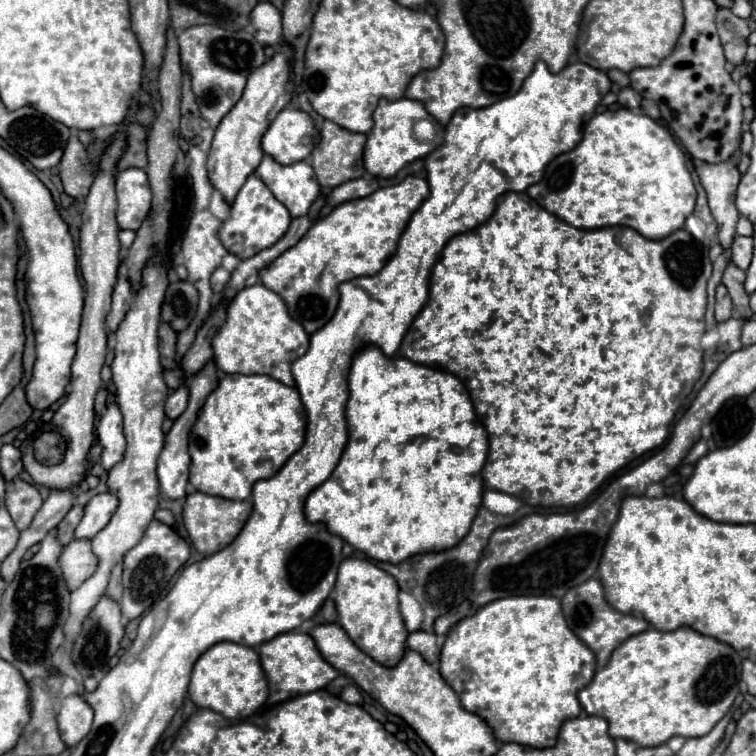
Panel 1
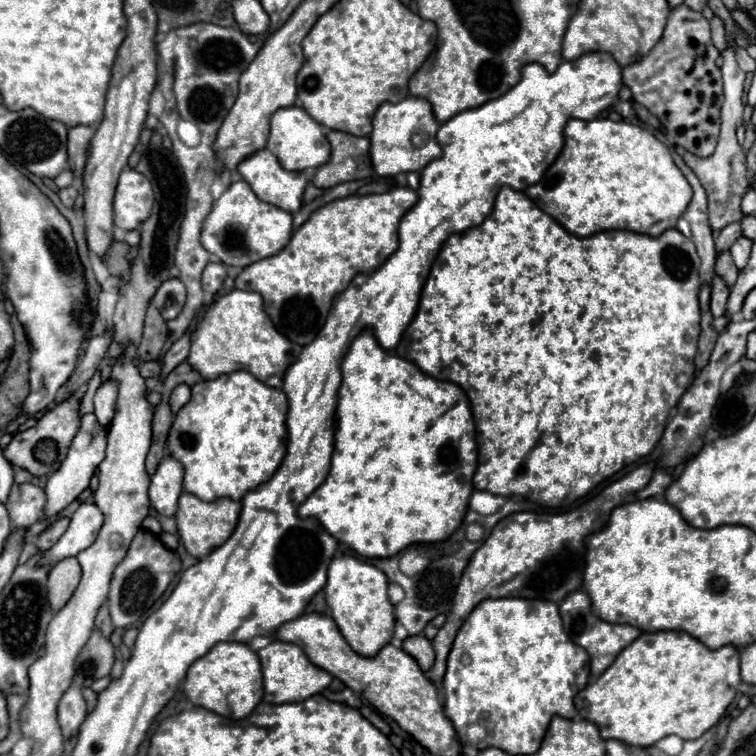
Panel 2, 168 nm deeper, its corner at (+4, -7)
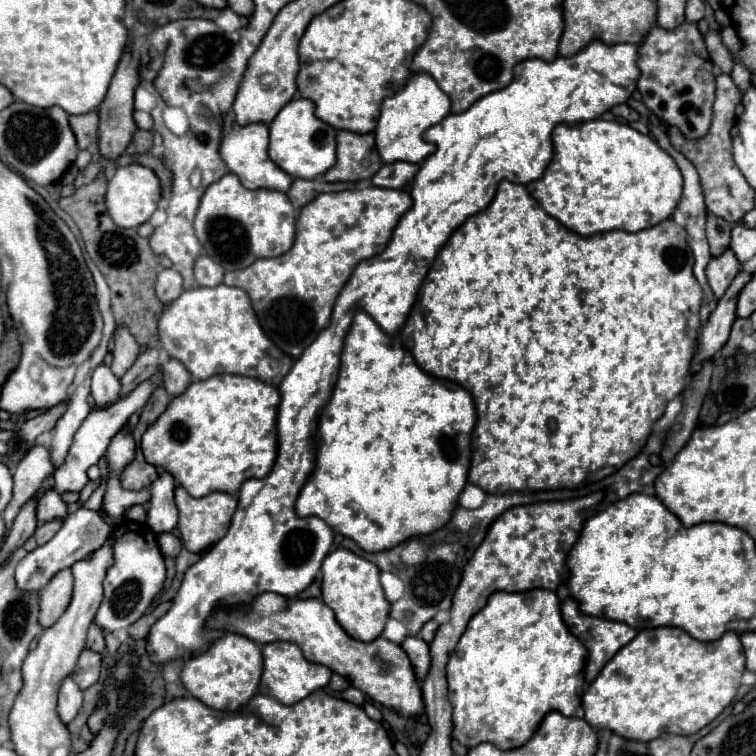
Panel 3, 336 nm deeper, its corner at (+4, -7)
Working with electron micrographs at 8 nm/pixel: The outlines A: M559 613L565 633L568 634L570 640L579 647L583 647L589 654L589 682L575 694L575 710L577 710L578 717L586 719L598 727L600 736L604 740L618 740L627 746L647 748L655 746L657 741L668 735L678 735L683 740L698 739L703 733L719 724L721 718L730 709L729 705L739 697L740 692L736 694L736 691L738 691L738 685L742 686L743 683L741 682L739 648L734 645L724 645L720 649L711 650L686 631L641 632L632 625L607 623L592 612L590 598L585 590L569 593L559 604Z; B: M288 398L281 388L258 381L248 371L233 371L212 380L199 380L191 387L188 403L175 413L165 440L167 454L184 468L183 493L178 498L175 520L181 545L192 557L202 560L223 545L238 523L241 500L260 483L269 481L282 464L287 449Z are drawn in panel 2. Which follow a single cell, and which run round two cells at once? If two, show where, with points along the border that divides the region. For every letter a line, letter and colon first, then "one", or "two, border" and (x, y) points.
A: two, border (641, 632), (593, 681), (589, 682)
B: two, border (183, 492), (191, 492), (206, 501), (227, 497), (240, 502)

